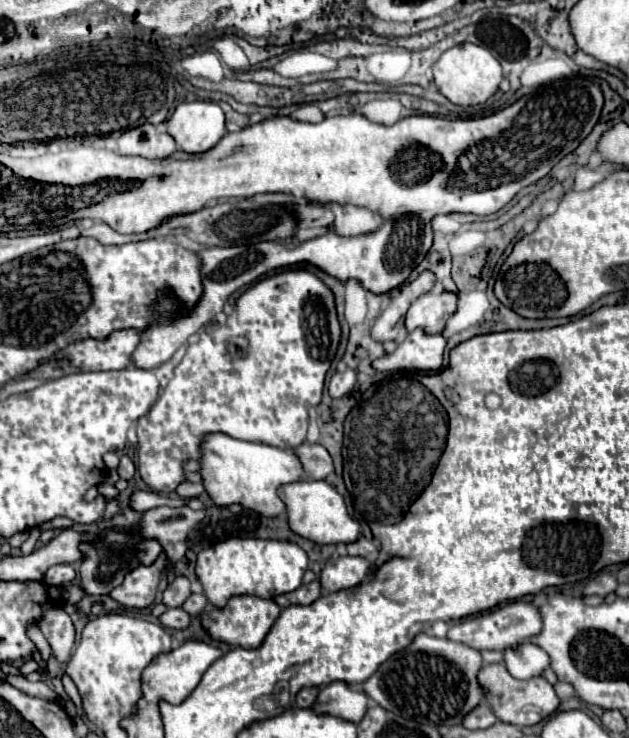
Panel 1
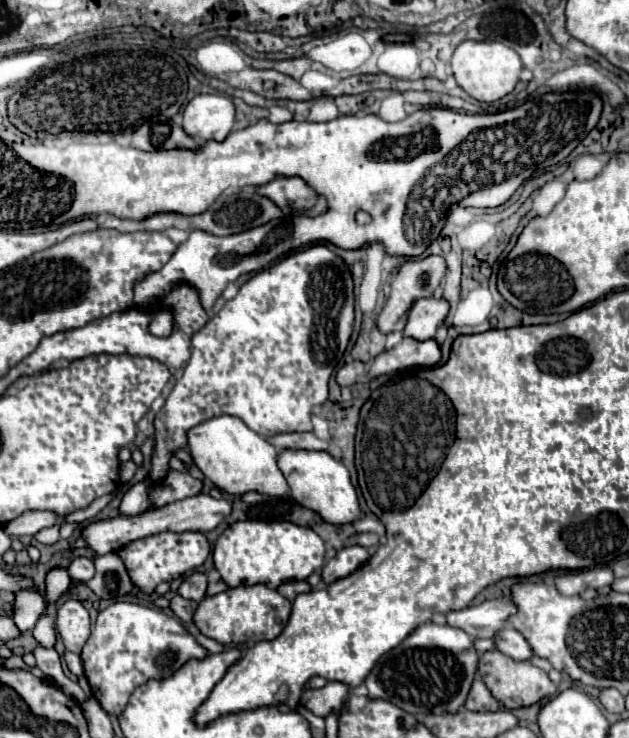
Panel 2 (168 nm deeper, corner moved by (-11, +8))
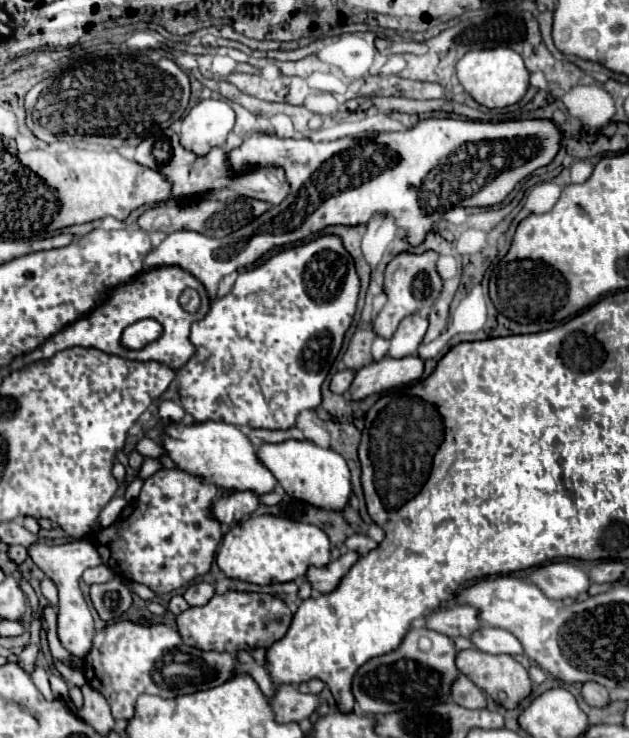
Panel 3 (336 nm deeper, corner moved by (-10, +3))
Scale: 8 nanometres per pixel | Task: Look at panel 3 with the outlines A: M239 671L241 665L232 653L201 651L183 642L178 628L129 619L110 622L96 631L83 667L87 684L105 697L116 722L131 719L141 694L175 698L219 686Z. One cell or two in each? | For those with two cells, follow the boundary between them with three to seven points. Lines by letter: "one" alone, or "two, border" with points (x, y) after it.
A: one

